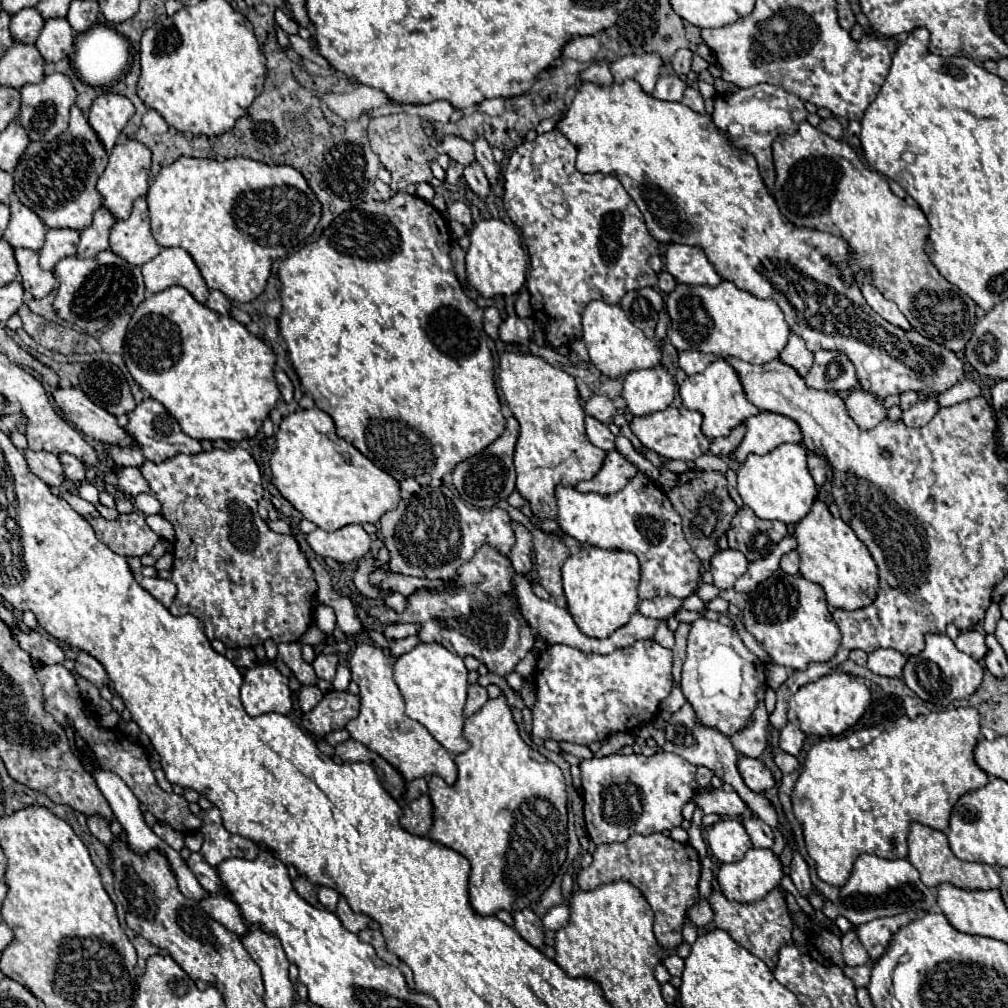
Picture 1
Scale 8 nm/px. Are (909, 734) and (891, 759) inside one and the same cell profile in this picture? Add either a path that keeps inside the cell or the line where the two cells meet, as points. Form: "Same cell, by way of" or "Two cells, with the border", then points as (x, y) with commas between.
Same cell, by way of (900, 742)

